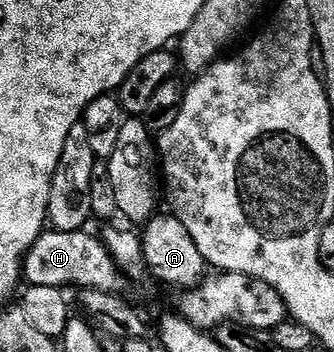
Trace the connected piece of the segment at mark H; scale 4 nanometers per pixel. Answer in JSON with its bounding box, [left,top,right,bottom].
[22,230,124,293]

